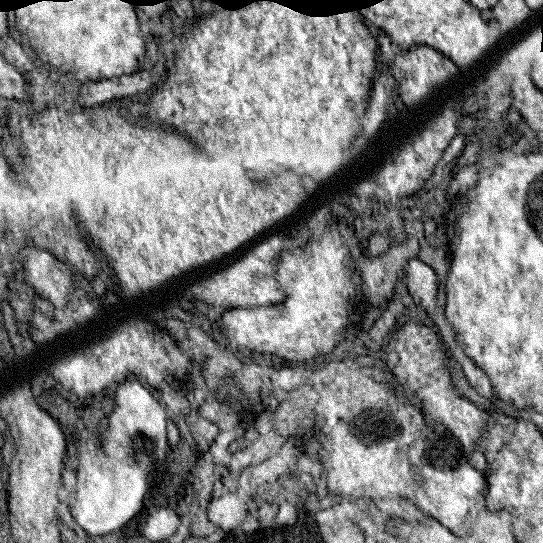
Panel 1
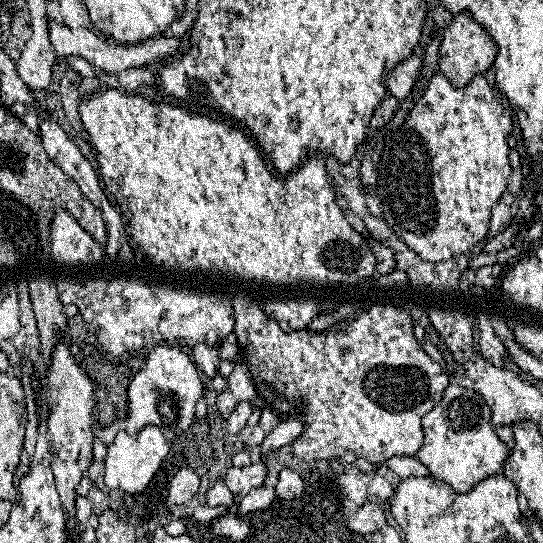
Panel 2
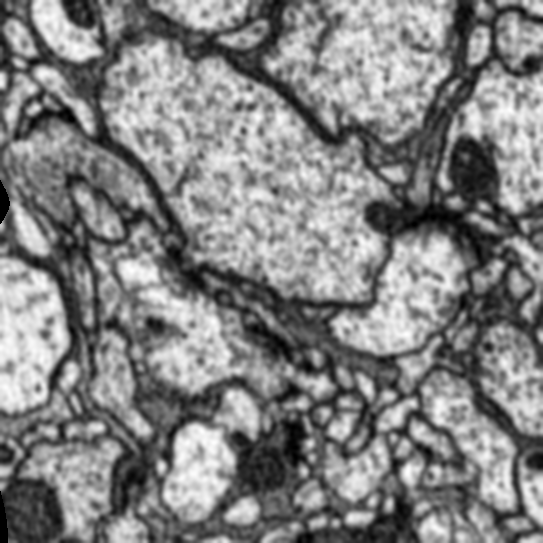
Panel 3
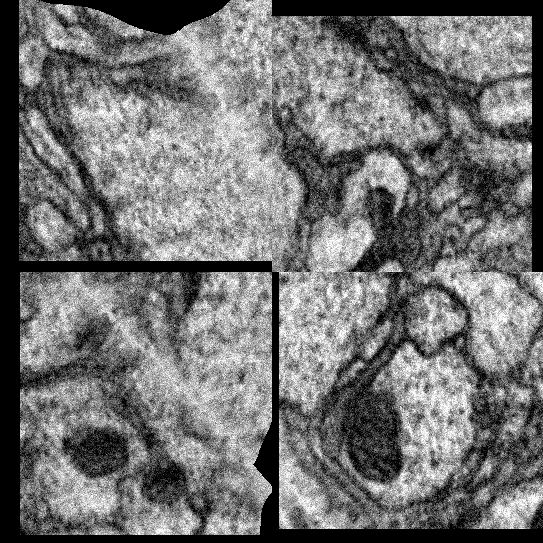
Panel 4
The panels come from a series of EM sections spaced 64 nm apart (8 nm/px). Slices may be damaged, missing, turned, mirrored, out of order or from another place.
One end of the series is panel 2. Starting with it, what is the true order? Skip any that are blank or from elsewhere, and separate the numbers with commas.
2, 4, 1, 3

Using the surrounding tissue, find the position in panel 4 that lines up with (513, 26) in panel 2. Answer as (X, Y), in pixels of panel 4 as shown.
(482, 297)

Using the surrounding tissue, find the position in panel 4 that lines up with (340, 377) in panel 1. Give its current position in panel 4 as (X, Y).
(70, 397)

